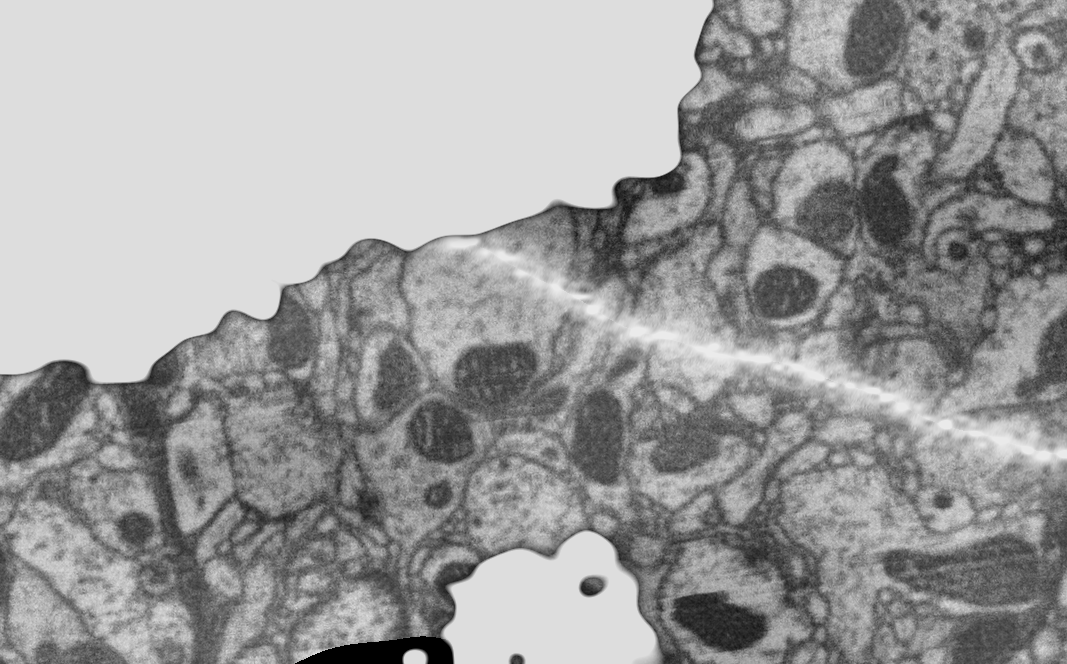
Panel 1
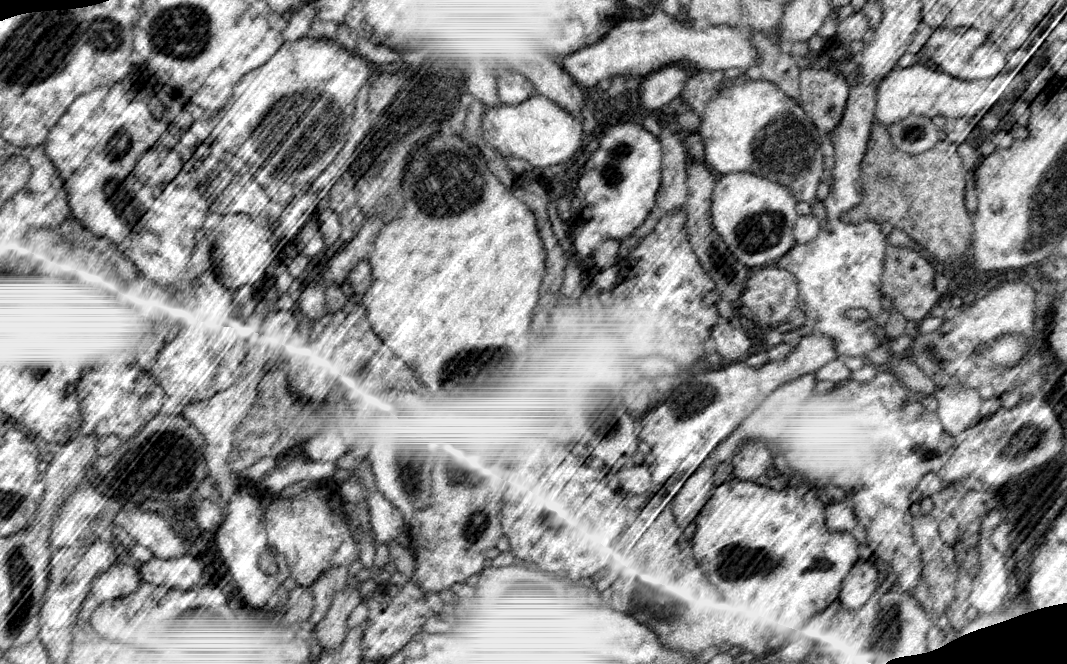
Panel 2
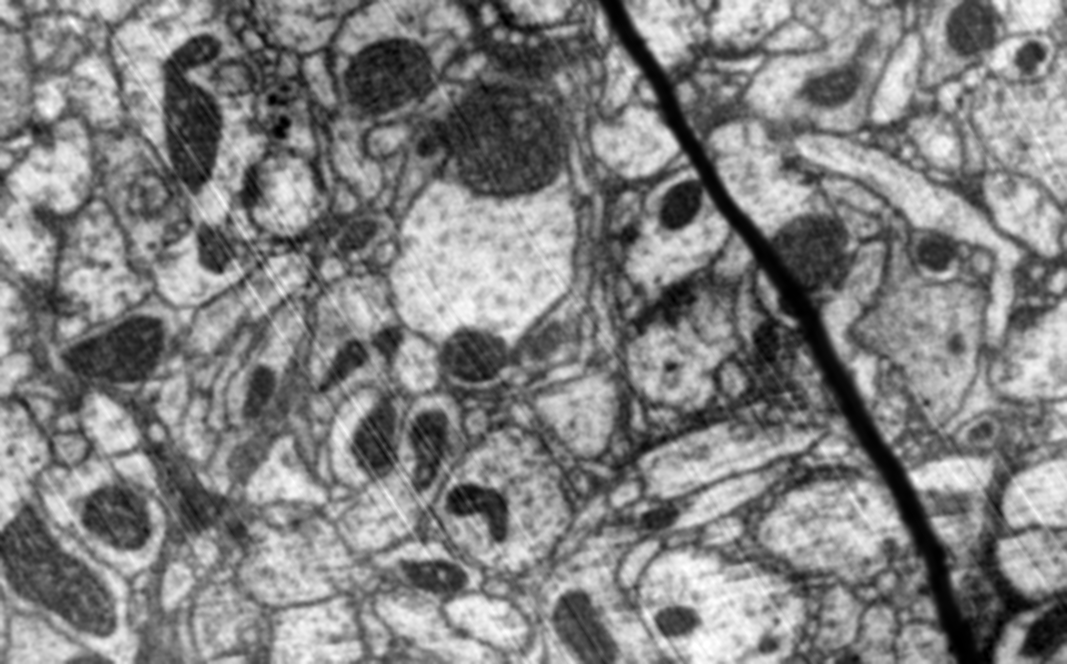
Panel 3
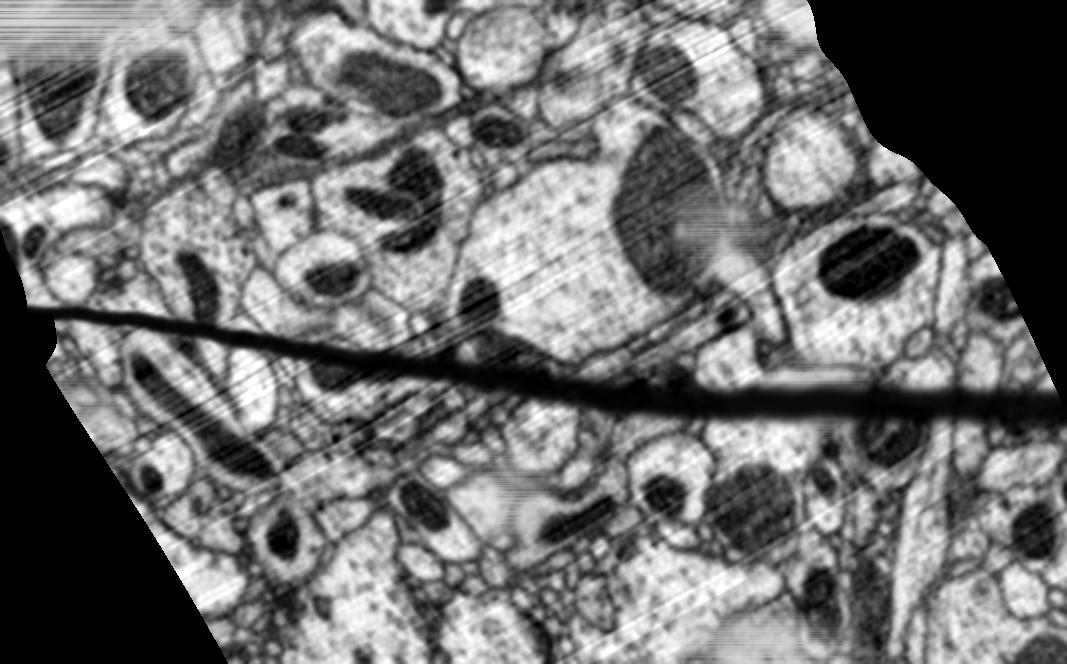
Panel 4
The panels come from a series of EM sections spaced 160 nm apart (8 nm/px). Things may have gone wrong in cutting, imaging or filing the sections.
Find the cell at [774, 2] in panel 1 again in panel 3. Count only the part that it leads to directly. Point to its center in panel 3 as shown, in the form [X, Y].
[794, 36]

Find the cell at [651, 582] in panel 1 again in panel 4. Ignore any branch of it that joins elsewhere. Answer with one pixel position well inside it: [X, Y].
[285, 539]

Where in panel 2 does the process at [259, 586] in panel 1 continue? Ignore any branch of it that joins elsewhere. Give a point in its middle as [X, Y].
[331, 633]

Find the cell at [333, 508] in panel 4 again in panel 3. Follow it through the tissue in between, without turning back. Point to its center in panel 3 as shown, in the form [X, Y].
[632, 567]

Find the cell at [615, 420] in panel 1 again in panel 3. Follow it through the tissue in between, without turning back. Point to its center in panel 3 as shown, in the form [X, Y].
[583, 413]

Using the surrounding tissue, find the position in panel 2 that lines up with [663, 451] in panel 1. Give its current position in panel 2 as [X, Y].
[671, 406]

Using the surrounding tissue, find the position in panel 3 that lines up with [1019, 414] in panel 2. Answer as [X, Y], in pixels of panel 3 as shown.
[962, 562]

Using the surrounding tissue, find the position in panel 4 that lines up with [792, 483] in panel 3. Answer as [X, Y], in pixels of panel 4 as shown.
[522, 603]

